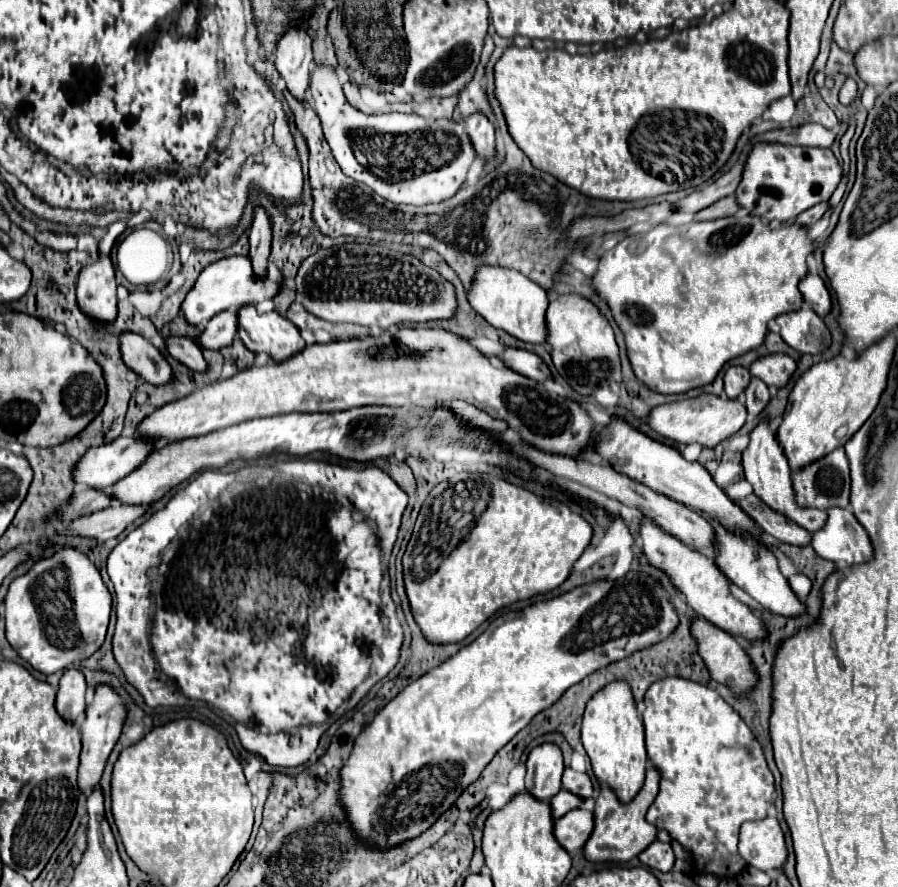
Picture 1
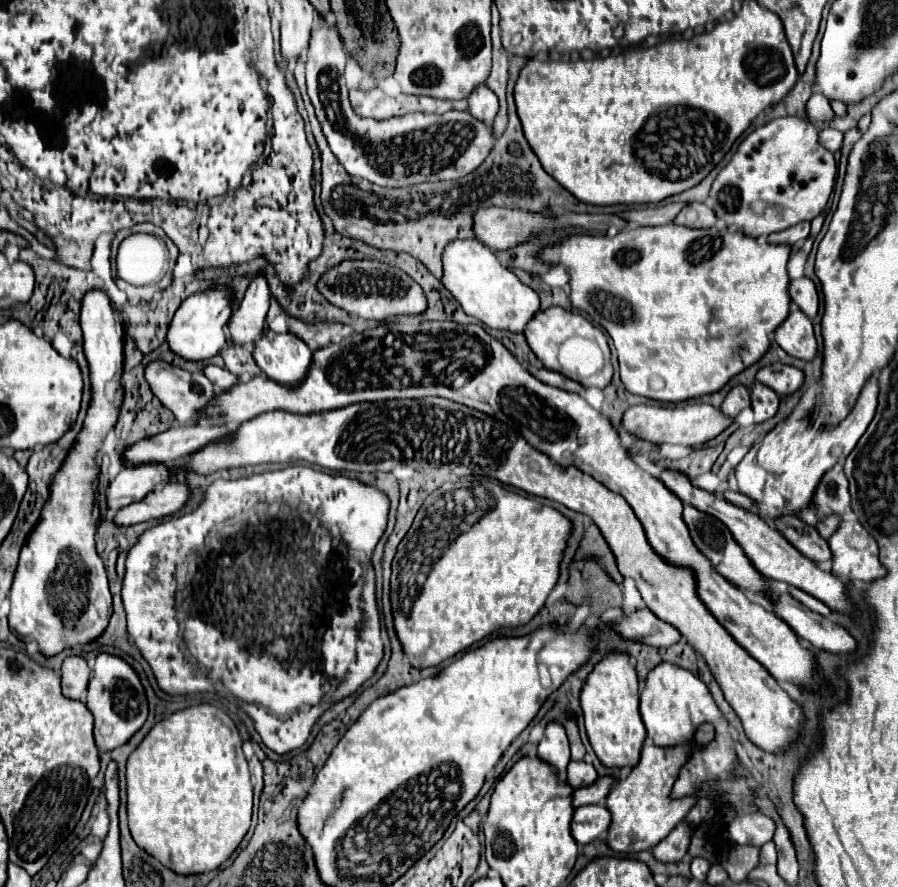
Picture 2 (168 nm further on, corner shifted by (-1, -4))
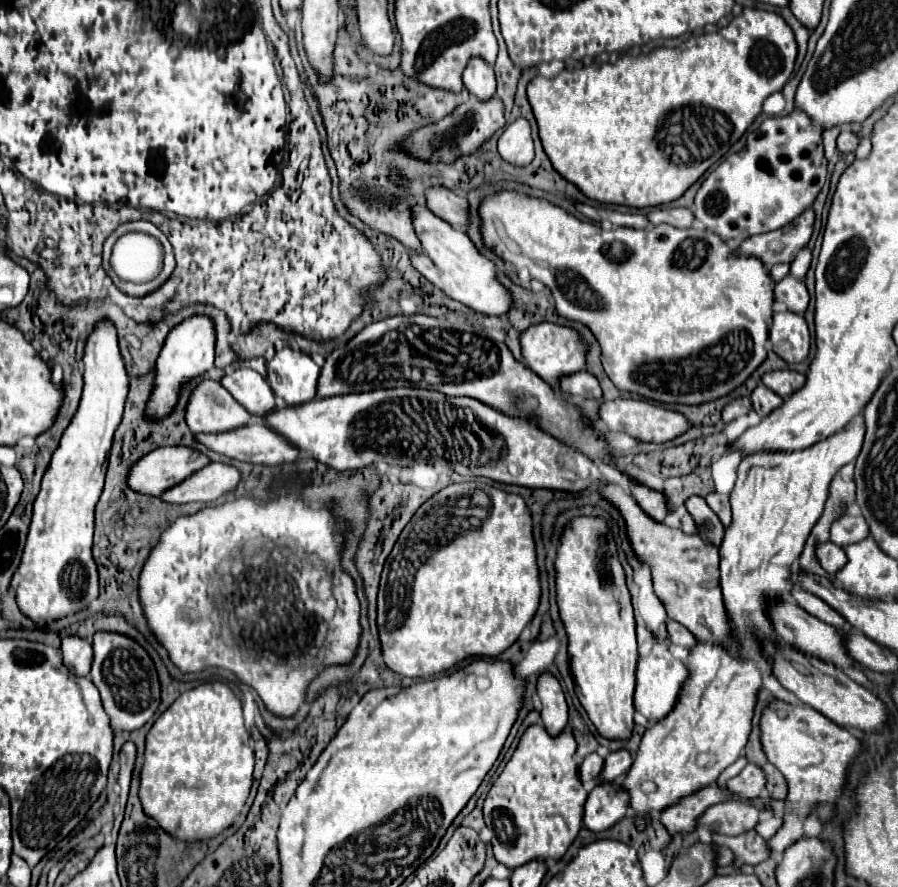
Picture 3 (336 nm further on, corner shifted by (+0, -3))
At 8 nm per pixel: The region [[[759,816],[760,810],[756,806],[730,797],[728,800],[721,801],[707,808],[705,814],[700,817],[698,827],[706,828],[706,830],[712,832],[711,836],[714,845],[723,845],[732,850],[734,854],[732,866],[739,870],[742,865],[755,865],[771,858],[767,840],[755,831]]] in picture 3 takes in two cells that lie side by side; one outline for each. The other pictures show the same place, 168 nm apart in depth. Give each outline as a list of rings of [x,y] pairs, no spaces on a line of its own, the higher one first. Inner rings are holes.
[[[735,798],[721,801],[705,810],[698,827],[706,828],[712,833],[734,837],[755,830],[758,825],[760,810],[756,806]]]
[[[755,830],[734,837],[718,833],[712,833],[711,836],[714,845],[723,845],[732,850],[734,854],[732,866],[737,870],[742,865],[755,865],[771,858],[767,840],[758,835]]]

